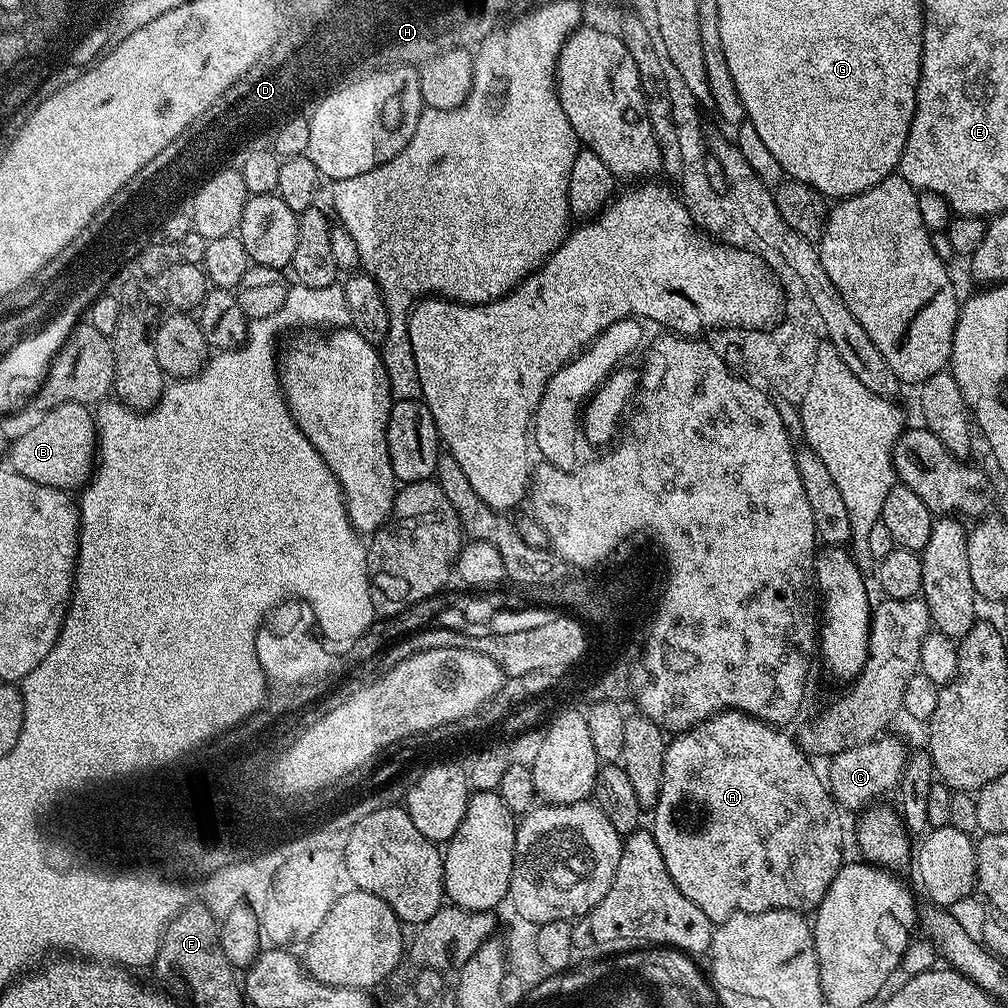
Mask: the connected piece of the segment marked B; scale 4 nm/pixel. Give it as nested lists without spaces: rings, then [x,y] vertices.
[[[63,404],[43,413],[38,420],[33,428],[26,429],[17,440],[15,437],[11,441],[12,471],[42,486],[83,489],[94,475],[94,461],[98,456],[95,415],[85,405]]]

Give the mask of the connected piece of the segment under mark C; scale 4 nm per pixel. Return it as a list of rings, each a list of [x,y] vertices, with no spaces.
[[[885,734],[868,744],[850,750],[842,750],[837,756],[827,761],[826,783],[828,791],[840,805],[841,809],[856,808],[863,810],[875,805],[883,796],[897,791],[900,786],[900,775],[904,770],[906,751],[892,734]]]

